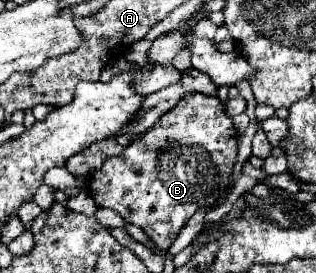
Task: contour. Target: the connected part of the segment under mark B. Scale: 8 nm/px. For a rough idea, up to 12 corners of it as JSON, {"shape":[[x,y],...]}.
{"shape":[[190,93],[90,175],[166,251],[222,197],[238,133]]}

